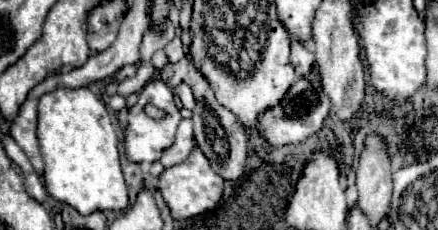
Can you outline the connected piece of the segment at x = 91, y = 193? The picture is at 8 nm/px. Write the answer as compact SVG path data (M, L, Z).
M57 88L39 98L37 138L45 162L43 182L51 198L69 204L79 214L123 210L129 202L119 166L117 134L105 104L87 88Z

